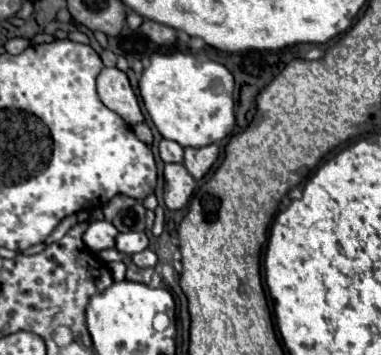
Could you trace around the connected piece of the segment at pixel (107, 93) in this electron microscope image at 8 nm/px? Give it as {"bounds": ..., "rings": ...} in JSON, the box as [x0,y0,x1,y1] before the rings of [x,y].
{"bounds":[97,67,143,125],"rings":[[[105,67],[97,77],[97,93],[99,93],[101,101],[109,109],[119,113],[129,125],[143,121],[143,113],[141,113],[137,95],[129,83],[129,77],[121,69]]]}

